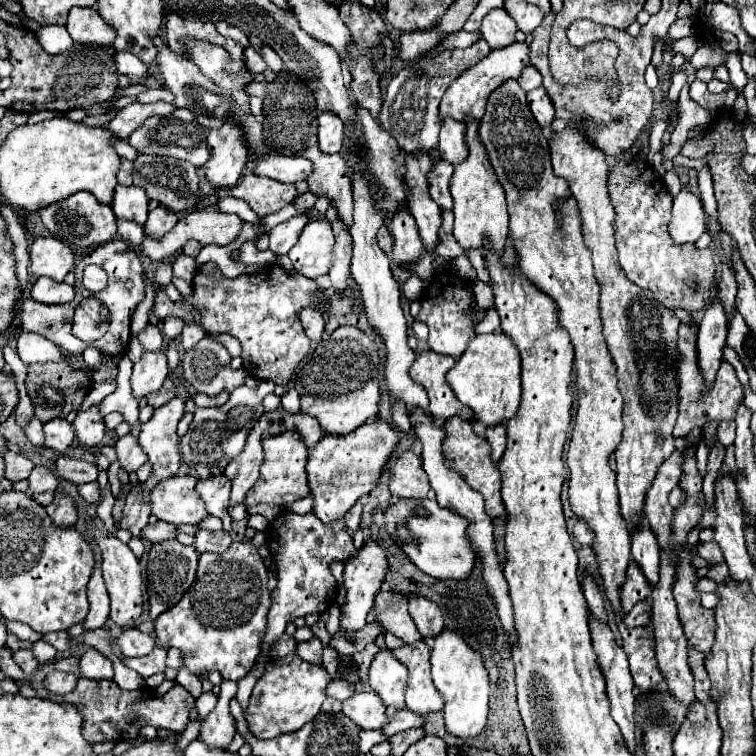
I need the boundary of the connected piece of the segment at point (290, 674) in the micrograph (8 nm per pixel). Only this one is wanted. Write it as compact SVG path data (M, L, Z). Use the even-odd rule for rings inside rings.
M288 654L284 658L268 662L264 674L260 676L260 682L256 682L252 690L252 698L246 708L248 730L260 740L300 730L320 712L330 680L332 678L322 664L310 664L296 654Z

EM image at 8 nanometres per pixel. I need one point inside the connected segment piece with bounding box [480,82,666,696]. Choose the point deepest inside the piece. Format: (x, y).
(554, 257)

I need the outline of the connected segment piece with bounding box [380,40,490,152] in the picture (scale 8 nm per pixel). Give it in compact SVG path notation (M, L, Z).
M478 40L470 48L456 48L456 50L444 50L436 58L418 58L406 68L402 68L388 84L388 90L384 94L384 106L380 112L380 122L386 132L390 132L396 142L404 150L428 150L432 152L436 148L436 134L440 130L440 116L438 106L448 90L448 86L468 68L476 66L484 56L488 56L490 48L484 40Z

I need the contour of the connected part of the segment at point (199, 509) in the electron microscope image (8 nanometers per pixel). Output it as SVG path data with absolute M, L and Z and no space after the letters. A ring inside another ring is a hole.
M172 476L160 482L150 492L152 514L170 524L200 524L208 510L196 494L198 478L192 476Z

